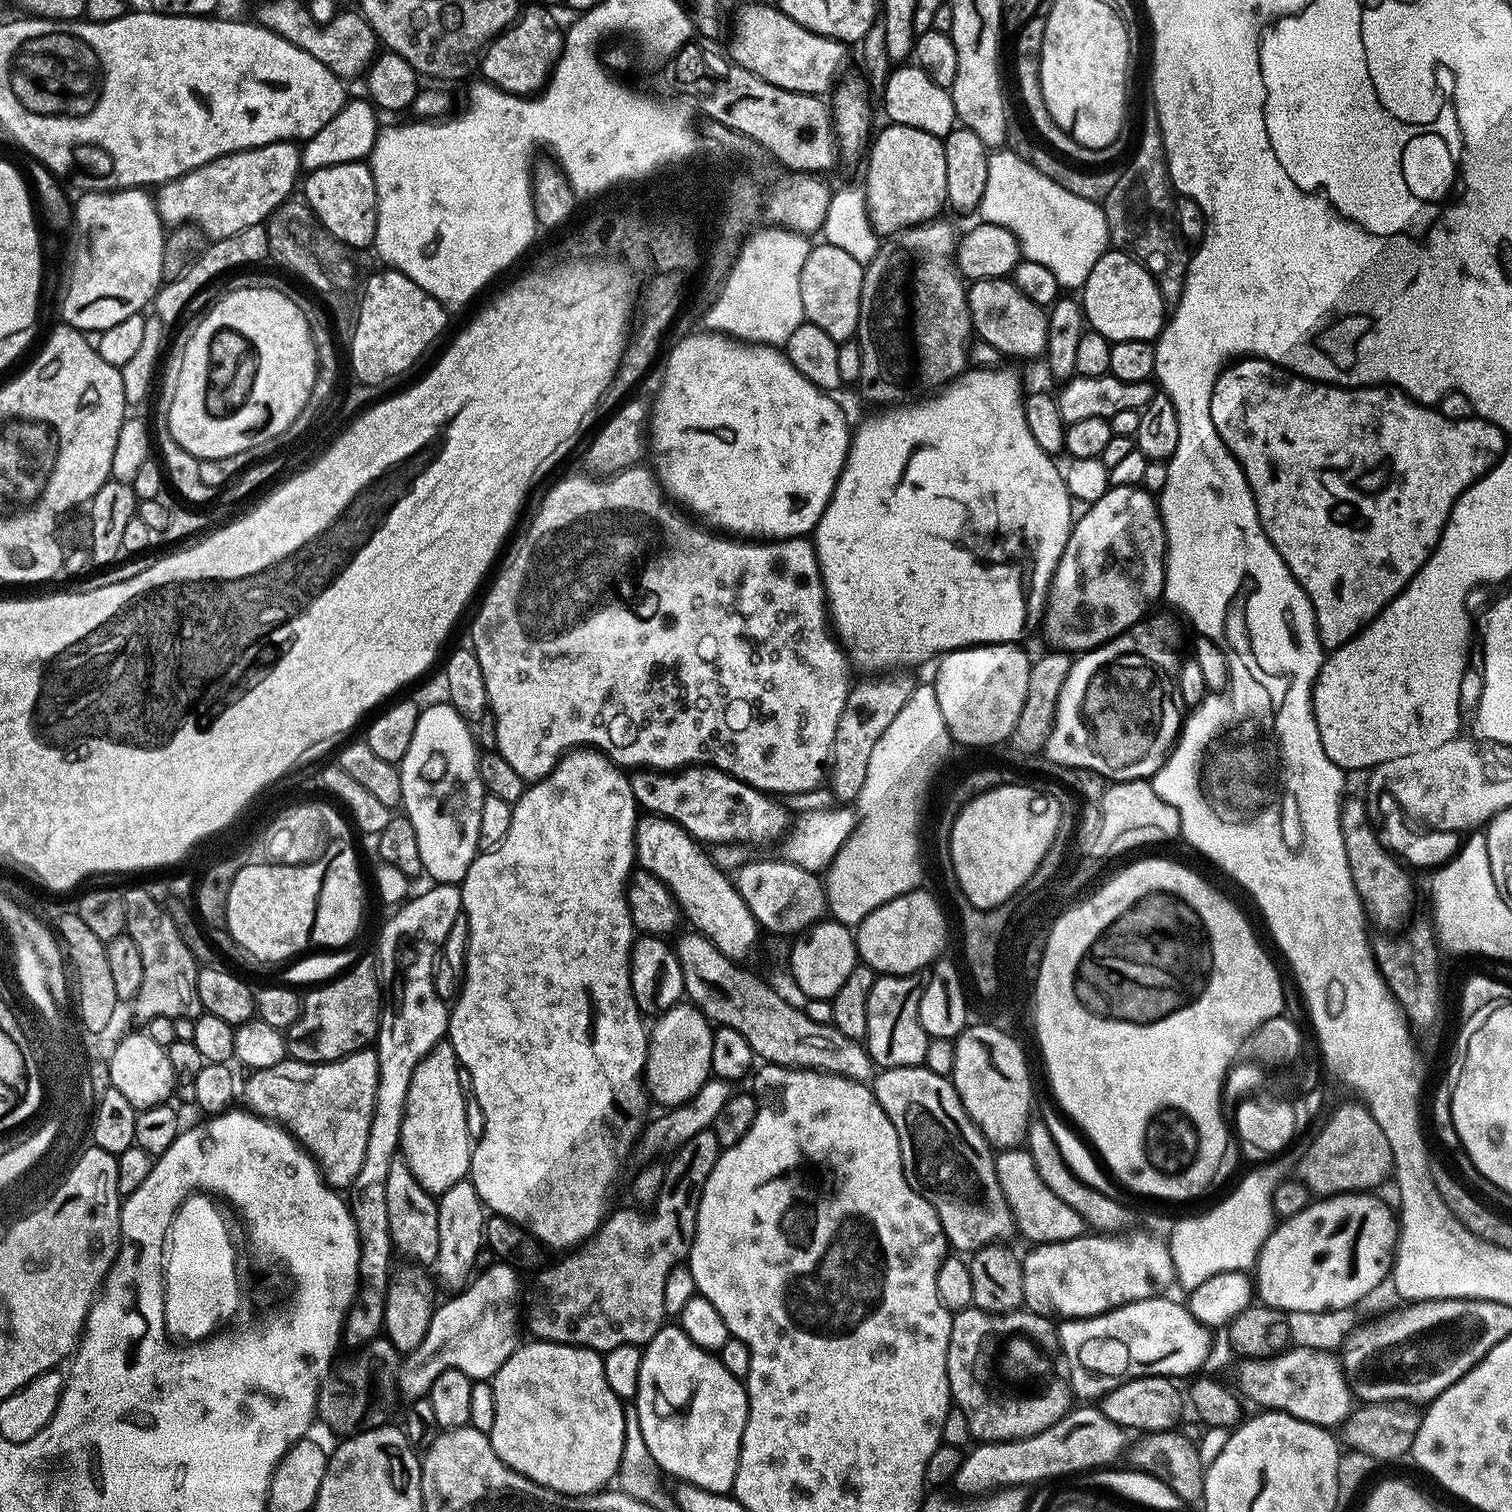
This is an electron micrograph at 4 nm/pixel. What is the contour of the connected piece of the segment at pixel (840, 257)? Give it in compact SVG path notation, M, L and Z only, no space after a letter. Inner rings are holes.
M827 242L809 247L806 266L802 266L802 306L807 323L817 324L837 342L853 339L857 335L859 314L864 294L865 265L855 261L845 250Z

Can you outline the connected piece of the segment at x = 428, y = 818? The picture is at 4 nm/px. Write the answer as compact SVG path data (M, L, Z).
M441 702L425 707L414 726L414 738L406 754L398 761L402 778L402 808L408 821L418 834L418 854L422 858L422 869L428 872L429 881L437 884L459 885L470 870L472 861L478 855L478 822L482 816L482 802L485 798L484 781L480 779L477 757L473 756L468 742L469 721L463 720L452 709L451 704Z

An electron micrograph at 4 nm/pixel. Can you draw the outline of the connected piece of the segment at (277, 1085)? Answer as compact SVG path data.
M375 1051L354 1052L343 1060L318 1064L285 1058L274 1066L257 1068L249 1076L252 1077L242 1084L242 1100L244 1096L248 1103L247 1111L259 1116L261 1120L281 1125L297 1145L312 1157L329 1188L351 1189L354 1178L358 1178L358 1170L362 1170L362 1158L366 1158L366 1138L370 1138L370 1118L376 1105L378 1066Z

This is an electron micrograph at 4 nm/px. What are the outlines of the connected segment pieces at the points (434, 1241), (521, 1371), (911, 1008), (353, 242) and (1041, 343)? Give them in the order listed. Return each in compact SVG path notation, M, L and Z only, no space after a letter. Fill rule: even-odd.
M403 1159L393 1160L390 1174L386 1174L386 1218L388 1239L408 1260L421 1260L428 1266L435 1265L438 1254L438 1214L440 1209L431 1193L417 1183Z
M547 1342L521 1343L490 1380L494 1390L494 1426L490 1433L492 1449L506 1466L510 1466L518 1474L549 1488L560 1492L563 1496L590 1496L607 1489L608 1484L617 1479L622 1462L622 1446L624 1445L624 1404L621 1397L614 1394L610 1382L606 1382L603 1355L595 1348L577 1348L575 1344L550 1344Z
M880 974L877 975L874 986L870 990L866 1010L866 1026L868 1027L866 1047L873 1065L881 1069L915 1068L923 1065L930 1037L922 1026L918 1014L918 1006L924 993L920 978L916 974L906 976Z
M367 163L339 164L326 166L317 172L307 173L308 181L304 184L303 199L312 207L316 219L330 235L339 240L341 244L352 248L364 248L376 239L376 187L374 186L374 173Z
M1008 278L994 280L973 280L967 285L966 299L968 302L967 319L970 328L977 332L986 343L1000 352L1006 352L1012 356L1036 356L1041 355L1047 347L1048 316L1041 305L1030 302L1016 289L1015 284Z

